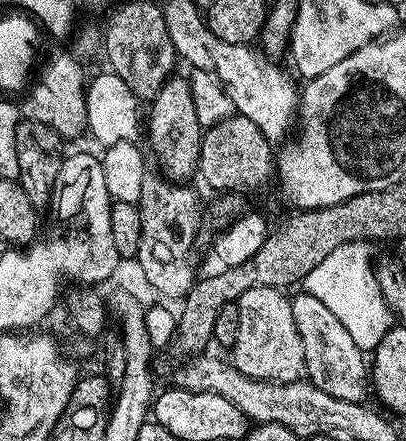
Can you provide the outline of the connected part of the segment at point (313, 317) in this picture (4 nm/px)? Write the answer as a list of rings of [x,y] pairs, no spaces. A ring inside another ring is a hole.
[[[299,293],[290,299],[292,318],[296,320],[296,329],[300,329],[300,342],[304,344],[305,378],[314,383],[324,393],[340,397],[342,401],[363,402],[368,395],[369,376],[365,354],[349,336],[348,329],[340,325],[340,320],[328,305],[316,301],[316,297]]]

